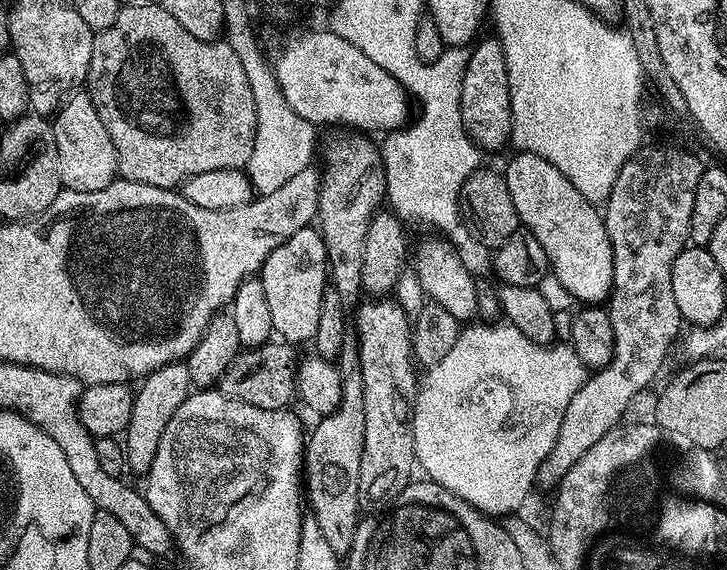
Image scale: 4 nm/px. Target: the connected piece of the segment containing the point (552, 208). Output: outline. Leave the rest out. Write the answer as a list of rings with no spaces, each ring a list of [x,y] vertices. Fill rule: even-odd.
[[[527,150],[515,153],[516,157],[508,164],[508,169],[503,169],[502,175],[506,186],[510,186],[510,198],[514,198],[514,210],[518,210],[520,223],[538,242],[548,255],[551,275],[556,275],[556,280],[584,306],[596,306],[607,301],[612,294],[612,275],[614,274],[614,258],[610,238],[606,234],[606,226],[601,209],[595,204],[585,202],[582,194],[578,194],[578,186],[558,170],[546,158]]]

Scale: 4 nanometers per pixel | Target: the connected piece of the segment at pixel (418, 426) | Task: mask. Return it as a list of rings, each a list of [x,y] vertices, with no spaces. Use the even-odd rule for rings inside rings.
[[[472,322],[461,327],[458,342],[442,362],[423,373],[416,389],[412,415],[412,437],[416,464],[424,467],[423,475],[462,498],[485,516],[501,518],[519,513],[524,499],[531,494],[542,462],[558,442],[566,406],[583,386],[586,369],[567,343],[530,342],[522,330],[507,322]]]

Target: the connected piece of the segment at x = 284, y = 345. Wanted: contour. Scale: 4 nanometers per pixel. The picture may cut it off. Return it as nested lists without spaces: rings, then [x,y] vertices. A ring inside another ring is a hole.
[[[269,342],[257,348],[244,348],[234,358],[234,362],[223,372],[218,390],[224,396],[234,397],[235,400],[242,400],[252,406],[258,406],[264,410],[287,409],[291,400],[297,399],[296,391],[296,369],[298,367],[297,349],[287,342]]]

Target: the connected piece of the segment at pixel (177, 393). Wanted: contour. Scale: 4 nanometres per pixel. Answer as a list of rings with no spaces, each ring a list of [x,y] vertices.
[[[177,362],[162,366],[143,377],[138,387],[132,398],[130,422],[122,436],[122,447],[127,467],[131,471],[133,468],[140,474],[146,474],[152,469],[154,454],[158,454],[158,442],[162,442],[162,430],[166,430],[166,422],[174,418],[174,410],[178,410],[178,406],[182,406],[182,402],[186,402],[186,398],[192,395],[194,385],[187,363]]]

